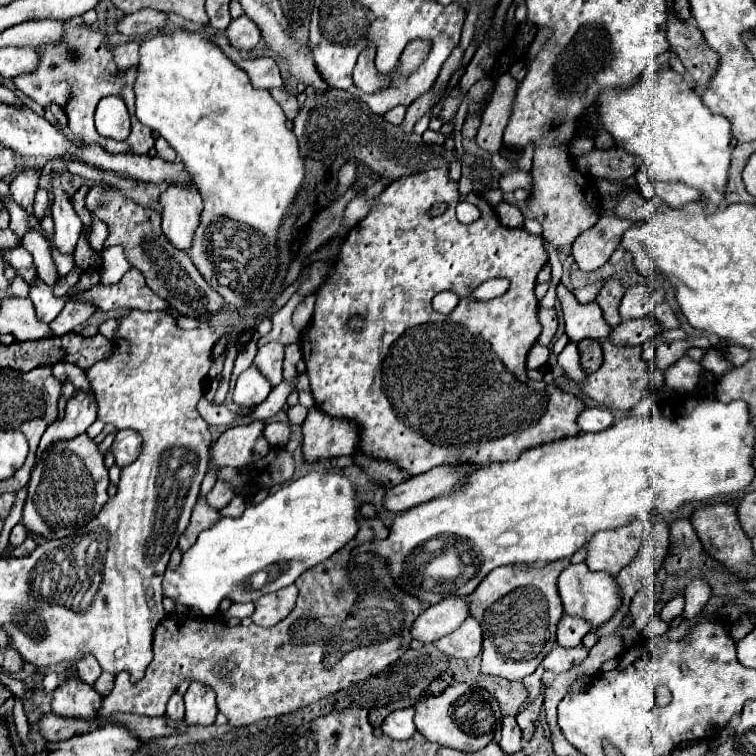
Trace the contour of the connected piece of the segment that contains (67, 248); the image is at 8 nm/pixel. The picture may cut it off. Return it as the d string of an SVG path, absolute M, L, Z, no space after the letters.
M58 175L54 177L52 187L56 193L56 199L52 203L52 217L54 217L54 239L52 239L52 243L60 253L74 255L76 243L80 239L80 233L82 233L82 221L76 215L76 211L72 209L72 203L64 193Z

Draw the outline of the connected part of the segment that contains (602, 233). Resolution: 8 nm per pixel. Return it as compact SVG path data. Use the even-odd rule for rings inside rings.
M600 215L598 223L584 235L580 235L572 245L572 255L576 265L582 271L594 271L602 267L616 251L622 233L630 225L632 225L630 221L612 215Z

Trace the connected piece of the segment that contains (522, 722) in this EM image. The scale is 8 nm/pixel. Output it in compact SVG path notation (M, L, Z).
M542 688L538 697L535 705L527 706L516 715L516 721L522 731L522 738L526 741L530 740L533 735L535 722L538 718L541 707L539 704L542 704L544 699L544 688Z

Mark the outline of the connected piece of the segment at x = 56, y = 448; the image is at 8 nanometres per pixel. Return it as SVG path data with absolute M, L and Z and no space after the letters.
M86 433L74 439L56 441L48 455L46 451L42 453L32 471L22 523L26 529L44 535L46 539L68 537L80 531L90 519L96 517L96 513L100 513L108 501L108 485L110 479L108 469L104 467L104 455Z

